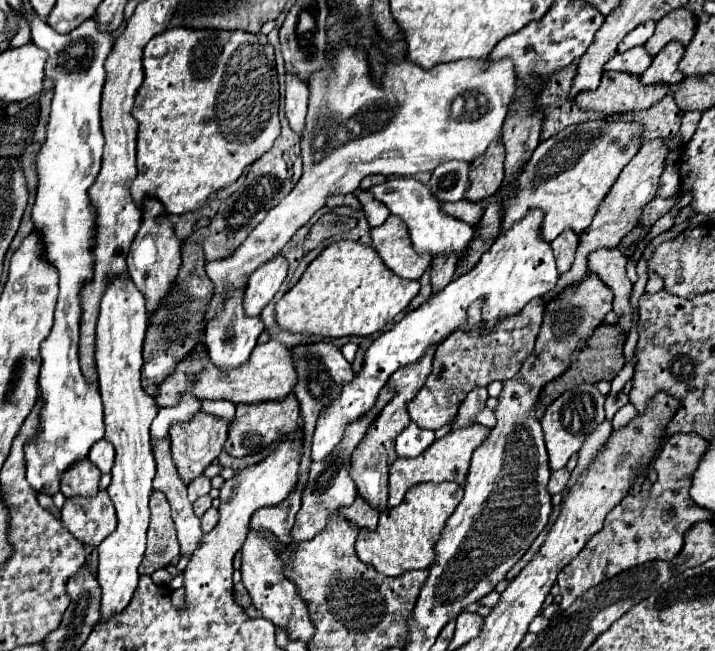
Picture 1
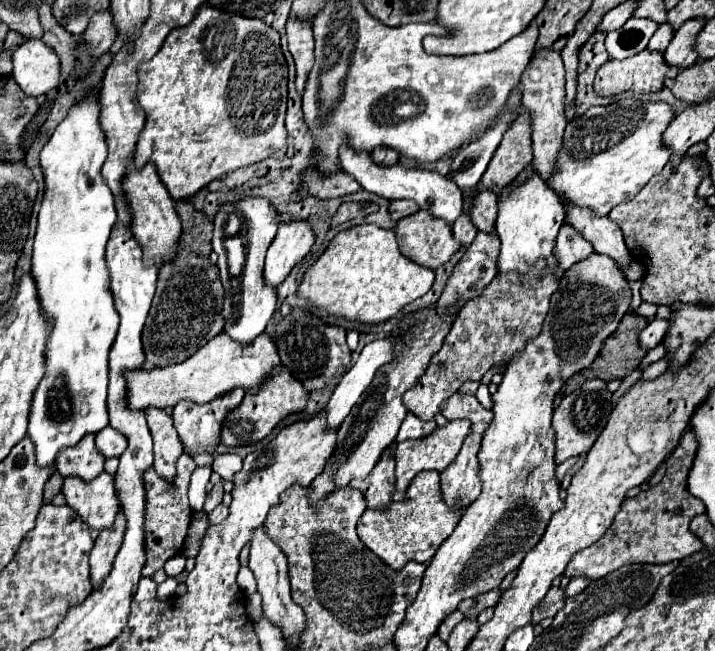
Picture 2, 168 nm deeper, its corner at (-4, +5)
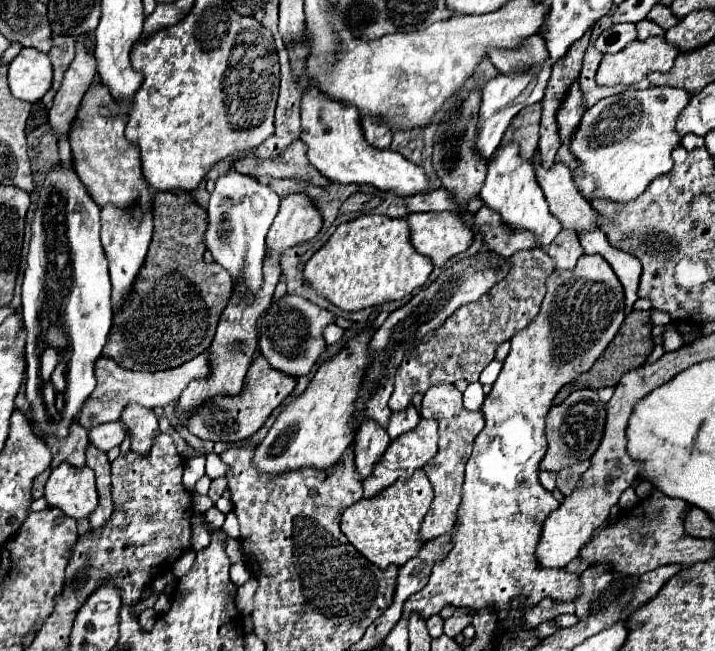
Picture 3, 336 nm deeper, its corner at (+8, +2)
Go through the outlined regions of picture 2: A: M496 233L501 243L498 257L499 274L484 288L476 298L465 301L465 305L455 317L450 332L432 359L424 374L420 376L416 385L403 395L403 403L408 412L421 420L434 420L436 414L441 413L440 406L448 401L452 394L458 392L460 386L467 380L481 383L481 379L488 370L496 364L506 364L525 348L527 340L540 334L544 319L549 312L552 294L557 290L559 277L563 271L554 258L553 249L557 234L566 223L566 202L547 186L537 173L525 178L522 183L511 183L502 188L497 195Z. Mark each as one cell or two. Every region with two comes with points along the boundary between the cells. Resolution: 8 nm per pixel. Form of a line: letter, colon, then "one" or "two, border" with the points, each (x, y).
A: two, border (499, 273), (509, 270), (525, 273), (543, 257), (548, 268), (558, 277)

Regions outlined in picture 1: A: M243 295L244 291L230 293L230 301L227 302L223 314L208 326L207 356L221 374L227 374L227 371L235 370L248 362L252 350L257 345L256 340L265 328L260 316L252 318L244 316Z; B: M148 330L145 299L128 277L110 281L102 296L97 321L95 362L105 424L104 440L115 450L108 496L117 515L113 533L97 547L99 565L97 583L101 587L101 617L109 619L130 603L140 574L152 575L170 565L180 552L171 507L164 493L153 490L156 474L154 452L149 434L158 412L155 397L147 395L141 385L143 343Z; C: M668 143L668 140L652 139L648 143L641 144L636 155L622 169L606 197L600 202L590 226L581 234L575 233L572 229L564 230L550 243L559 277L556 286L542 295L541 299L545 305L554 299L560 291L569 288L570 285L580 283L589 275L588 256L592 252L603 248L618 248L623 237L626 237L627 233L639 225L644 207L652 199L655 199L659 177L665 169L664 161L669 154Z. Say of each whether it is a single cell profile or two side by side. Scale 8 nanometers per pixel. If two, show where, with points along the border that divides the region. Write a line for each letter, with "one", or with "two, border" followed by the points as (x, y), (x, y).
A: one
B: two, border (153, 490), (148, 499), (150, 515), (146, 530), (146, 546), (137, 566), (139, 574)
C: two, border (579, 234), (573, 261), (567, 270), (559, 274)

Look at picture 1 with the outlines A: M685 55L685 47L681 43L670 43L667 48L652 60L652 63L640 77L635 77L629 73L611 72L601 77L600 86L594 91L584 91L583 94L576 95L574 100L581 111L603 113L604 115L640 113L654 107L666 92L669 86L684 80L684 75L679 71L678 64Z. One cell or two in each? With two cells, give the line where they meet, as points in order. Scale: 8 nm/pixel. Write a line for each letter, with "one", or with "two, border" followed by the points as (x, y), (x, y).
A: two, border (640, 77), (639, 79), (645, 85), (662, 83), (668, 86)

